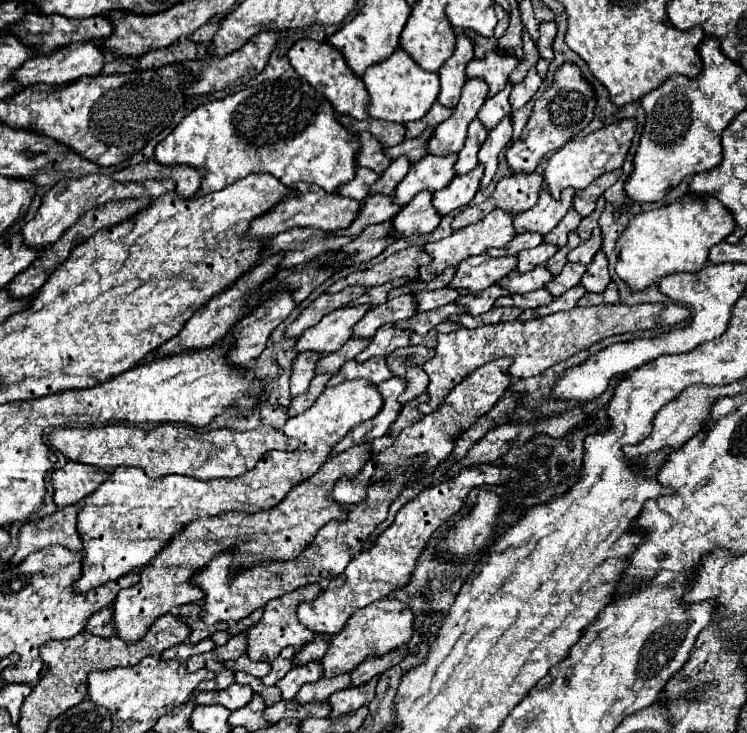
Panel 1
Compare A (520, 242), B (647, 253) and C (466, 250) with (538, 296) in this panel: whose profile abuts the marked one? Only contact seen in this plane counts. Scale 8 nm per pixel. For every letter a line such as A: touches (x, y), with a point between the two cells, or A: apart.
A: apart
B: apart
C: apart

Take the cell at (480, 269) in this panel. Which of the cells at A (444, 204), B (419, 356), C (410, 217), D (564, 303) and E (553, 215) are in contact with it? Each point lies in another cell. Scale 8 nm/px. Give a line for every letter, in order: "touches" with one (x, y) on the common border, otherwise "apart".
A: apart
B: apart
C: apart
D: apart
E: apart

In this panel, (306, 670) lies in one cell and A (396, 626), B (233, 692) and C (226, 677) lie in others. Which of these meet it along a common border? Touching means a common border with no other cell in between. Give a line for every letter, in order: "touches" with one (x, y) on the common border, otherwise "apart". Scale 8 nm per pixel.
A: touches (322, 668)
B: apart
C: apart

